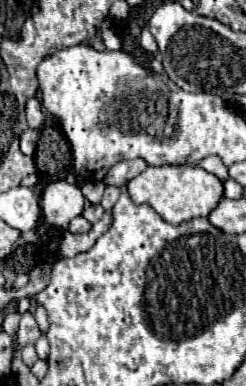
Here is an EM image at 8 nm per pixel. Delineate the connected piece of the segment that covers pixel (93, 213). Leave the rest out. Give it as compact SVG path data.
M87 202L87 204L85 204L85 210L83 210L83 216L85 216L91 224L95 224L95 222L103 216L103 212L105 212L105 210L103 210L99 204L95 206L95 204L89 204L89 202Z

